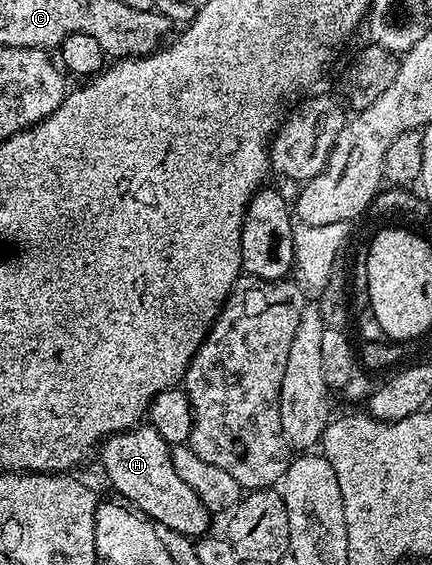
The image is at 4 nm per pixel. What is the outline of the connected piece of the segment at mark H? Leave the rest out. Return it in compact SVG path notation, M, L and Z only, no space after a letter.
M149 425L108 435L100 447L102 467L111 485L123 495L121 498L131 508L137 509L147 519L155 519L160 525L168 525L168 529L181 535L205 536L209 532L206 530L210 527L212 513L203 505L200 497L196 497L196 493L192 493L192 489L180 481L172 466L171 450L171 444L166 443L164 437L160 437L160 433Z

